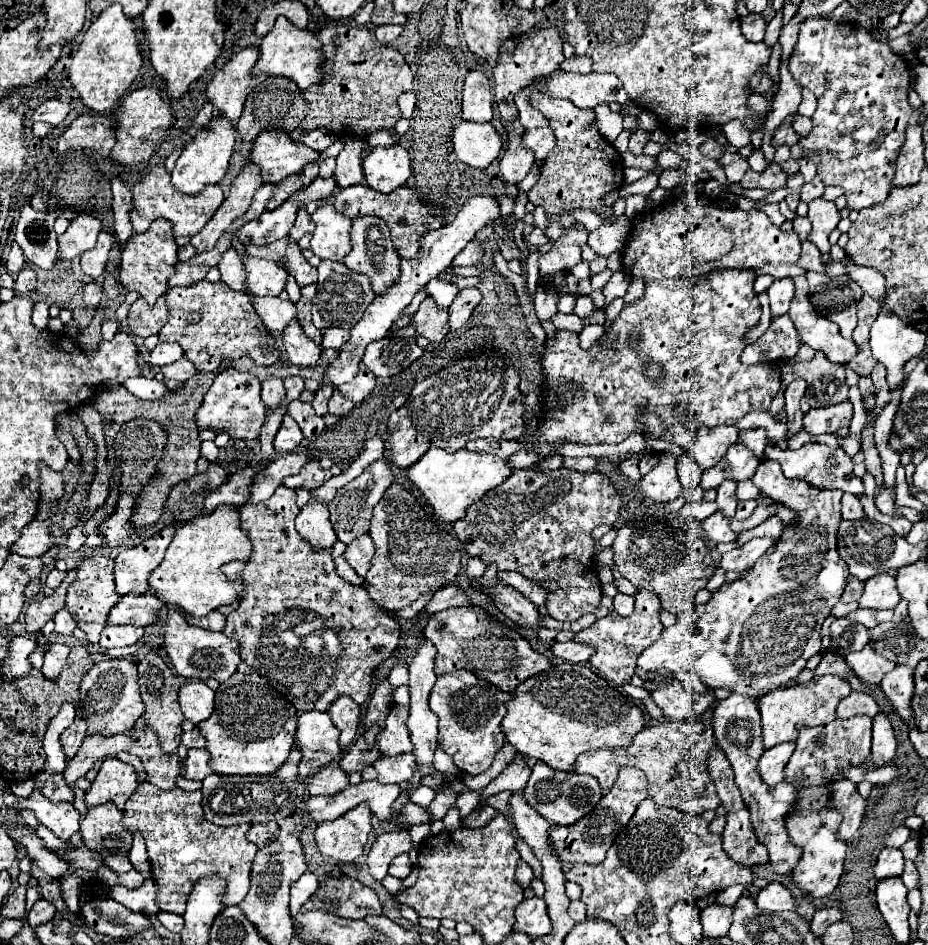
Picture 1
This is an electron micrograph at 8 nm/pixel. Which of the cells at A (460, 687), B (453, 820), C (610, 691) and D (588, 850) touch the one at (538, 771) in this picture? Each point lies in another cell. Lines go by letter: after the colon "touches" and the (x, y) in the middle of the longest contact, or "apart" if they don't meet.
A: apart
B: apart
C: touches (553, 767)
D: touches (581, 817)

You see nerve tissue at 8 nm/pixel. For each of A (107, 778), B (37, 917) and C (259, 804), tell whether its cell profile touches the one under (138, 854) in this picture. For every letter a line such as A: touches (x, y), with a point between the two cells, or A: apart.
A: apart
B: apart
C: apart

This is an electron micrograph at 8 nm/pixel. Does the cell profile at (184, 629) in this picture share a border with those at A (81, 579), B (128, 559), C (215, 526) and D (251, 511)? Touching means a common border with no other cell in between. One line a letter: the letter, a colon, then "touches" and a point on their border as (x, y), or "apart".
A: apart
B: apart
C: touches (179, 610)
D: touches (235, 640)

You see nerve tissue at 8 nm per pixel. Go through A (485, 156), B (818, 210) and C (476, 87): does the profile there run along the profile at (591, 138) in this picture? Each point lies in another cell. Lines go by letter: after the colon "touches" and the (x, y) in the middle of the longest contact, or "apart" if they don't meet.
A: apart
B: apart
C: apart

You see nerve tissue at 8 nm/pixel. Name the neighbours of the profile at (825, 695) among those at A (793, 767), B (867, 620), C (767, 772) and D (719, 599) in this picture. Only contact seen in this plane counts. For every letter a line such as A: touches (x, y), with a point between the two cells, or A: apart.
A: touches (814, 725)
B: apart
C: touches (779, 743)
D: touches (780, 687)

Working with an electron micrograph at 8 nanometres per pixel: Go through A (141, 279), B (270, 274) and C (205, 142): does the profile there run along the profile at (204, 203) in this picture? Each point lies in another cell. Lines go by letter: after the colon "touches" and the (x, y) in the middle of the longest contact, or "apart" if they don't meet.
A: touches (154, 220)
B: apart
C: touches (186, 192)

